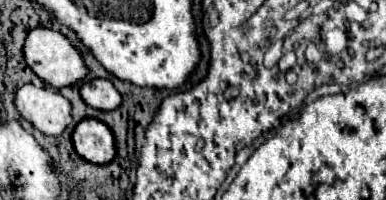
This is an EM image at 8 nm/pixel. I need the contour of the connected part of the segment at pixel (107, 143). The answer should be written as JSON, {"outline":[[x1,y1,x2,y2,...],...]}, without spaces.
{"outline":[[83,118,75,126,71,140,77,154,93,164,107,164,115,156,115,142,111,130,95,118]]}

